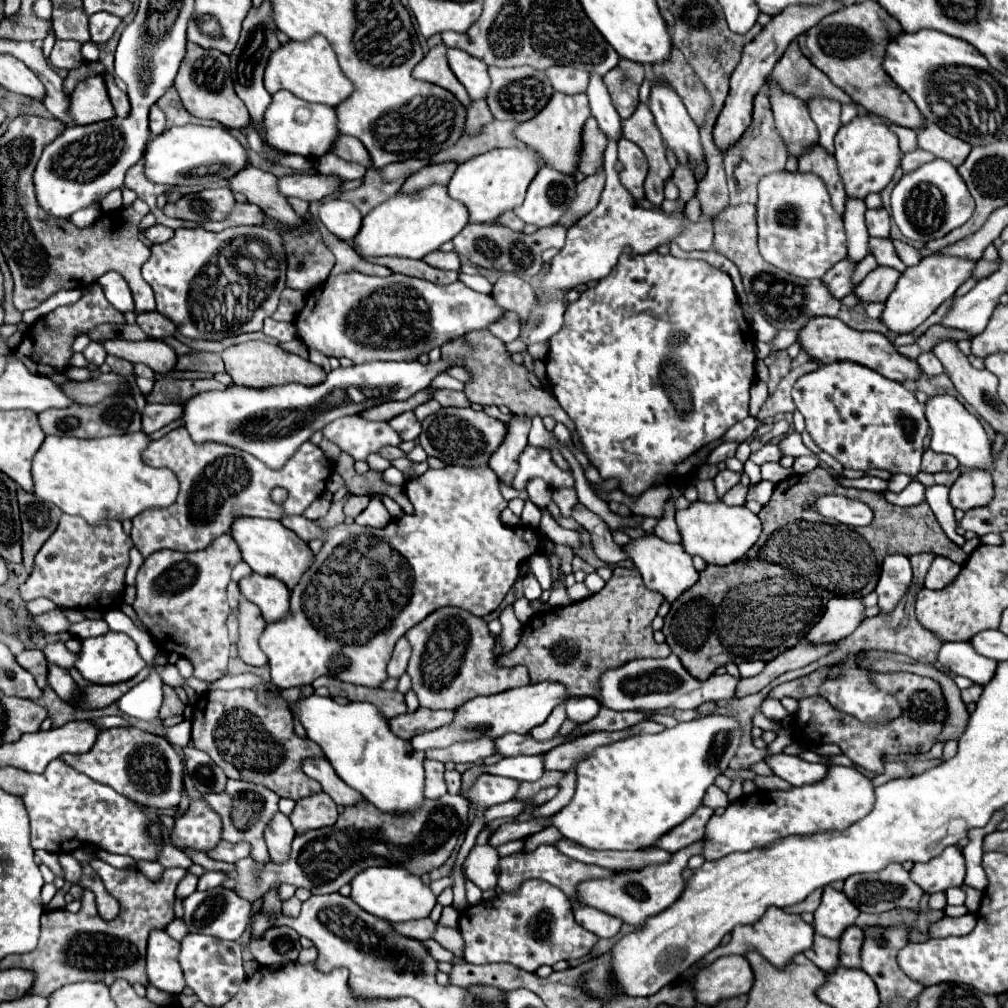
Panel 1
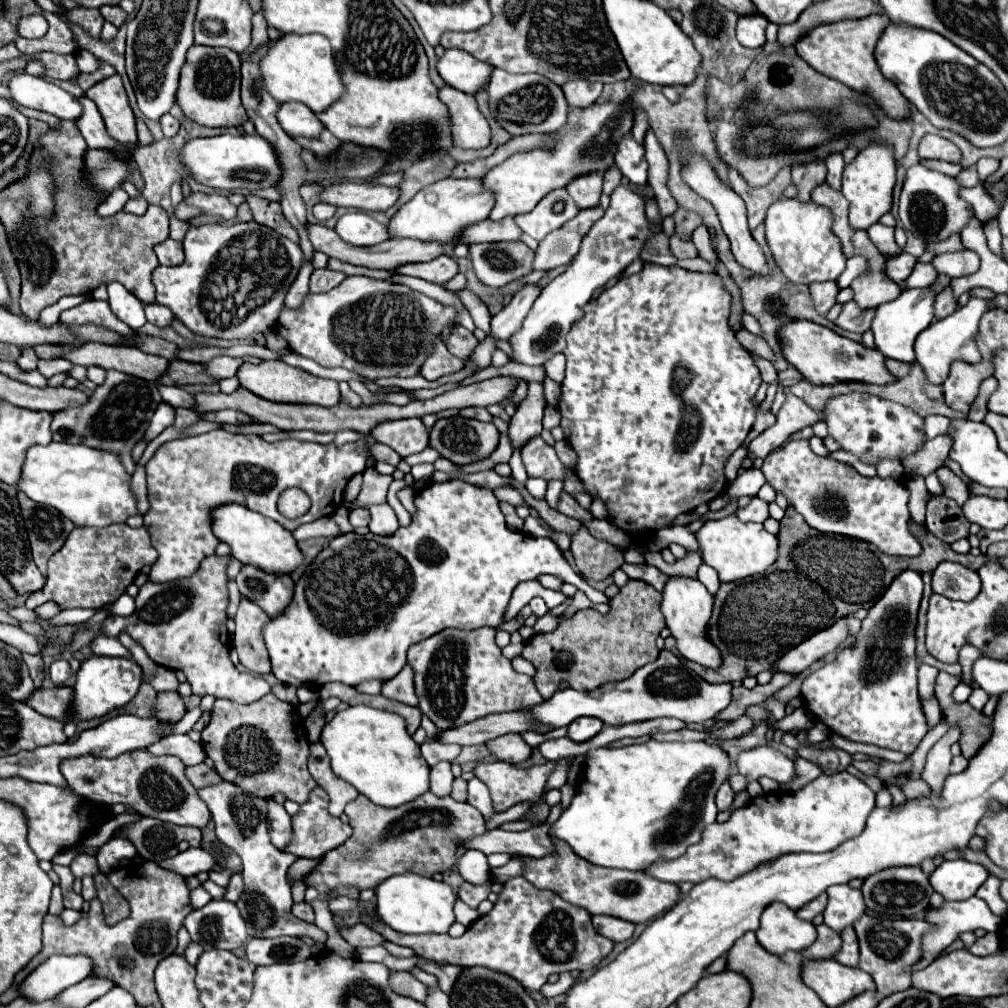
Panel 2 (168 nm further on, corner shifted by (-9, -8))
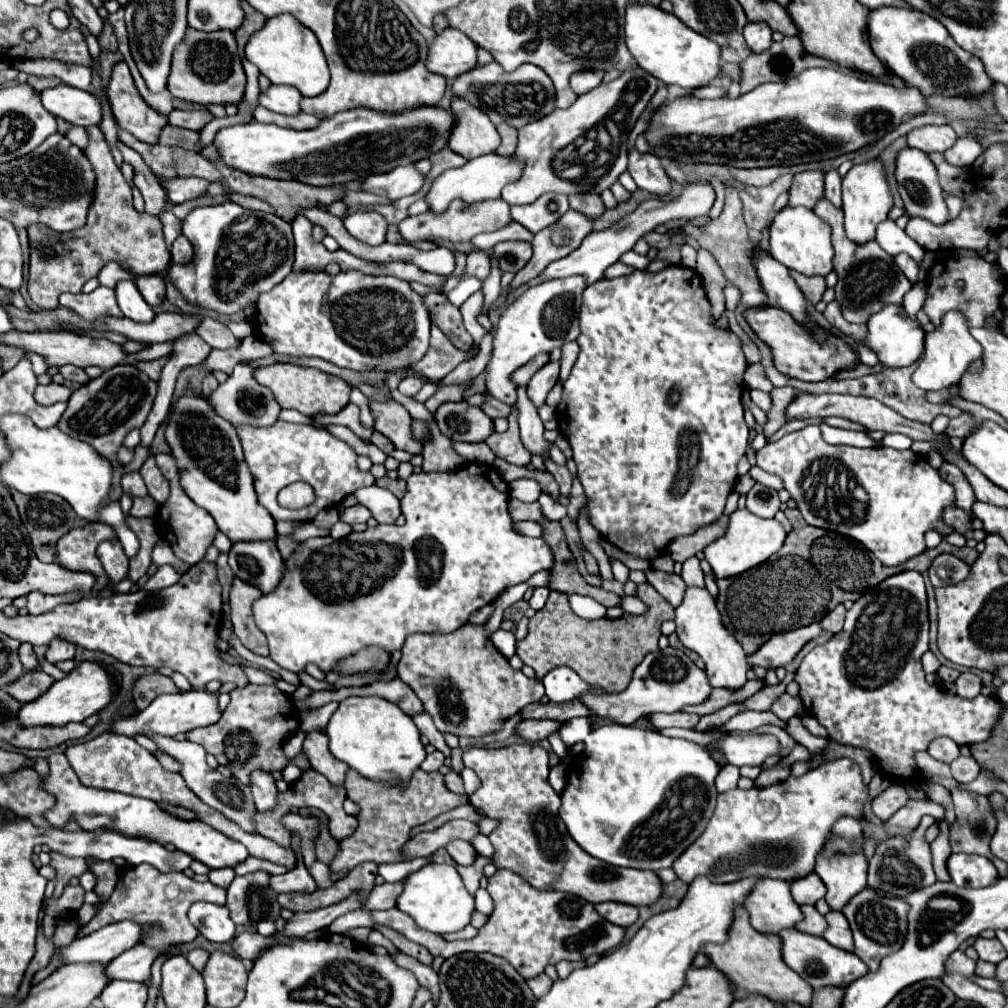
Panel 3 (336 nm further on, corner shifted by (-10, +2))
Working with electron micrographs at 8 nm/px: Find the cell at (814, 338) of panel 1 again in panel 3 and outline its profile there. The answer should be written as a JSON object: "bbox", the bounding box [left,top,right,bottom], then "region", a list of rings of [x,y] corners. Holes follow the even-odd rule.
{"bbox":[744,306,856,382],"region":[[[760,306],[756,310],[746,310],[744,318],[750,324],[750,328],[758,334],[758,338],[772,350],[774,366],[778,368],[778,372],[790,378],[798,378],[806,382],[820,382],[820,380],[830,378],[838,370],[850,368],[856,364],[854,352],[842,338],[832,336],[828,338],[828,342],[820,344],[804,330],[804,326],[796,326],[796,320],[790,318],[790,314],[780,308]]]}

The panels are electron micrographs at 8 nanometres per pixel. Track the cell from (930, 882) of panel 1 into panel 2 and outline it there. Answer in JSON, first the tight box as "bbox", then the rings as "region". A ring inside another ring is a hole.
{"bbox":[929,860,987,900],"region":[[[943,860],[943,864],[929,876],[935,892],[945,900],[967,900],[987,880],[987,870],[969,860]]]}

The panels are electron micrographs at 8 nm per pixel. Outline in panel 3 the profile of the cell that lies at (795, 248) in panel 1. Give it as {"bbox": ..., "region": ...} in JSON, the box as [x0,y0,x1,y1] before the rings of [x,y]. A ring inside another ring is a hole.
{"bbox":[770,208,832,276],"region":[[[784,208],[774,216],[770,224],[770,254],[788,270],[796,270],[806,276],[826,276],[832,272],[832,242],[830,242],[830,226],[820,222],[820,218],[808,208]]]}

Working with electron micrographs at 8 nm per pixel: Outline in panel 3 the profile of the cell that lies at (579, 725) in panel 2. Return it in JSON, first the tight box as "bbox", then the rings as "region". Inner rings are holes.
{"bbox":[558,718,590,748],"region":[[[572,718],[562,724],[558,734],[560,734],[562,742],[570,748],[570,746],[582,742],[590,734],[590,720],[588,718]]]}

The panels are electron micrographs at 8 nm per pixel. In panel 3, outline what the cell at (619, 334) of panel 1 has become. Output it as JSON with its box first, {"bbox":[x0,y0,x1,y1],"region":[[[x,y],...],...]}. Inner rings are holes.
{"bbox":[556,266,748,560],"region":[[[668,266],[658,274],[636,270],[630,276],[612,278],[612,280],[602,278],[594,282],[584,290],[582,310],[580,310],[580,330],[582,330],[582,334],[578,336],[580,356],[572,368],[570,378],[562,384],[564,392],[556,408],[558,428],[572,446],[574,462],[578,466],[578,478],[588,498],[586,508],[592,526],[600,532],[600,536],[606,542],[610,542],[624,554],[632,558],[654,560],[666,552],[666,546],[672,540],[694,534],[702,526],[716,522],[724,512],[726,498],[734,490],[738,478],[738,470],[736,470],[738,460],[746,454],[746,444],[748,444],[748,426],[744,422],[744,408],[740,404],[740,396],[744,390],[744,372],[748,368],[748,362],[744,358],[738,336],[726,328],[714,328],[714,316],[710,312],[710,302],[706,298],[702,282],[696,272],[686,270],[684,266]]]}

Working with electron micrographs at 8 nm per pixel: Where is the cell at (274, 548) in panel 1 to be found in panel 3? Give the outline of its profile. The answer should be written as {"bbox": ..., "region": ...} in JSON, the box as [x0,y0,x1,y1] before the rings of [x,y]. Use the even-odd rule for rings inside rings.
{"bbox":[166,388,276,542],"region":[[[188,388],[178,402],[172,404],[166,424],[166,442],[170,446],[170,454],[178,462],[176,466],[184,492],[200,508],[212,514],[216,526],[232,542],[276,538],[274,518],[256,500],[254,478],[244,462],[236,428],[228,420],[220,418],[202,394],[196,394],[192,388]]]}

